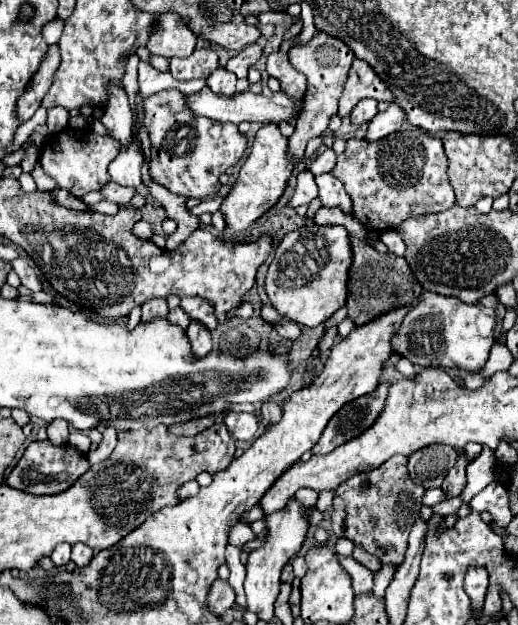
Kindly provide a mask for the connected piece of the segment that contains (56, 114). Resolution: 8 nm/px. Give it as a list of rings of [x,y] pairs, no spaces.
[[[50,108],[48,110],[48,124],[46,124],[50,134],[62,132],[68,126],[68,118],[70,118],[70,114],[66,108]]]

